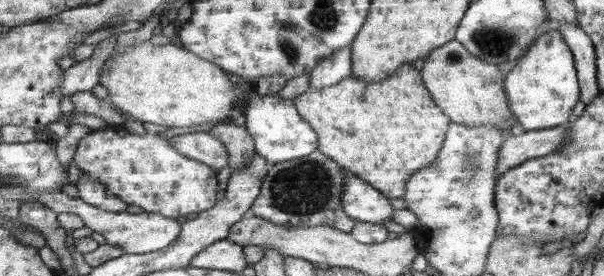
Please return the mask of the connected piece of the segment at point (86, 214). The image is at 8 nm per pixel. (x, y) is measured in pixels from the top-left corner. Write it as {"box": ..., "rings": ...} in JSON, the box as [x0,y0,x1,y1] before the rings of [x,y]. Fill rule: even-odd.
{"box":[33,191,182,254],"rings":[[[62,191],[35,195],[33,201],[41,202],[47,208],[55,210],[58,215],[63,212],[79,215],[85,221],[85,226],[93,230],[97,237],[106,240],[111,246],[122,248],[127,254],[149,254],[150,252],[165,250],[167,246],[171,246],[179,238],[182,230],[179,220],[167,218],[163,214],[153,214],[145,211],[139,214],[131,214],[126,211],[101,210],[101,208],[85,202],[80,196],[67,196]]]}

